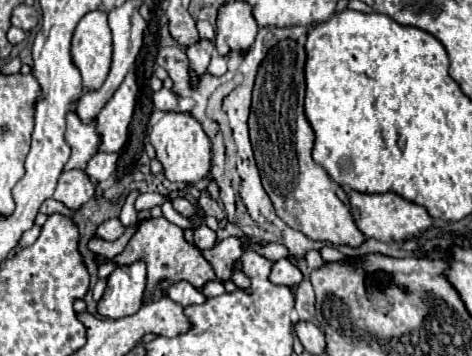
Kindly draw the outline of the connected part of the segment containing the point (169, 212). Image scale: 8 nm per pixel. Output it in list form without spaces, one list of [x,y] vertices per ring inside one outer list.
[[[166,197],[166,201],[160,205],[160,209],[162,209],[162,215],[164,215],[168,221],[172,221],[174,225],[178,225],[178,227],[182,227],[182,229],[186,229],[186,227],[198,227],[198,225],[202,223],[202,219],[186,219],[186,217],[182,217],[182,215],[172,207],[172,199],[168,199],[168,197]]]

